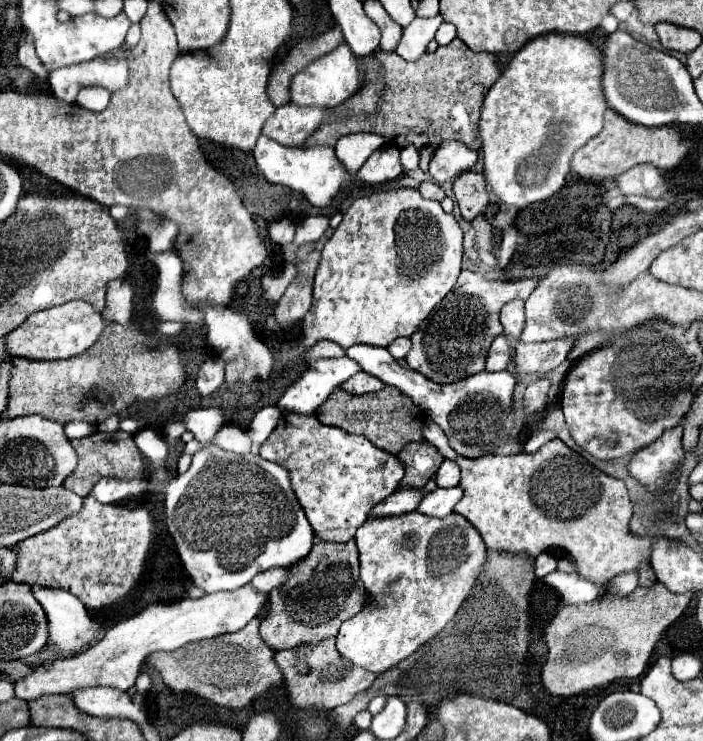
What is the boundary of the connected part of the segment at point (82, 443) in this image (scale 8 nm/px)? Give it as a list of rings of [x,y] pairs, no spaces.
[[[117,431],[117,433],[93,433],[89,437],[83,439],[73,439],[71,445],[75,447],[77,455],[79,455],[79,465],[77,469],[65,479],[63,487],[67,487],[69,491],[79,493],[81,497],[89,495],[93,485],[101,479],[101,477],[119,477],[119,479],[133,479],[133,477],[141,477],[143,473],[143,457],[133,441],[133,435],[125,433],[125,431]]]

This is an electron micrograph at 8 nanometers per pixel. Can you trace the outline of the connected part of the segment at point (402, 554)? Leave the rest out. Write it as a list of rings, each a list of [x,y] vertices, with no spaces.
[[[417,511],[385,517],[385,519],[367,519],[355,535],[359,547],[359,561],[361,561],[361,581],[365,589],[373,595],[375,607],[365,607],[359,615],[345,621],[337,635],[337,651],[351,659],[351,663],[373,671],[383,673],[395,667],[405,655],[417,651],[419,645],[433,639],[457,613],[459,605],[465,601],[473,583],[485,563],[485,543],[477,529],[461,515],[451,513],[443,519],[427,517]]]

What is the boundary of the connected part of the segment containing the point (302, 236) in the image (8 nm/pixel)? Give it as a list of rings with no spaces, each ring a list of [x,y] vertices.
[[[307,217],[305,221],[301,221],[301,225],[297,227],[295,241],[285,249],[285,259],[291,261],[293,255],[295,255],[295,249],[299,245],[309,243],[309,241],[317,241],[319,237],[323,237],[327,227],[329,227],[329,219],[327,217]]]

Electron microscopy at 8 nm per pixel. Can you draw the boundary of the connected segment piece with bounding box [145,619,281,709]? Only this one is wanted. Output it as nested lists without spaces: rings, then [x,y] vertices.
[[[259,619],[247,623],[241,631],[199,641],[197,651],[179,649],[173,653],[151,653],[145,665],[153,667],[173,691],[195,693],[231,709],[245,707],[253,697],[281,683],[281,671],[273,661],[273,651],[259,637]]]

